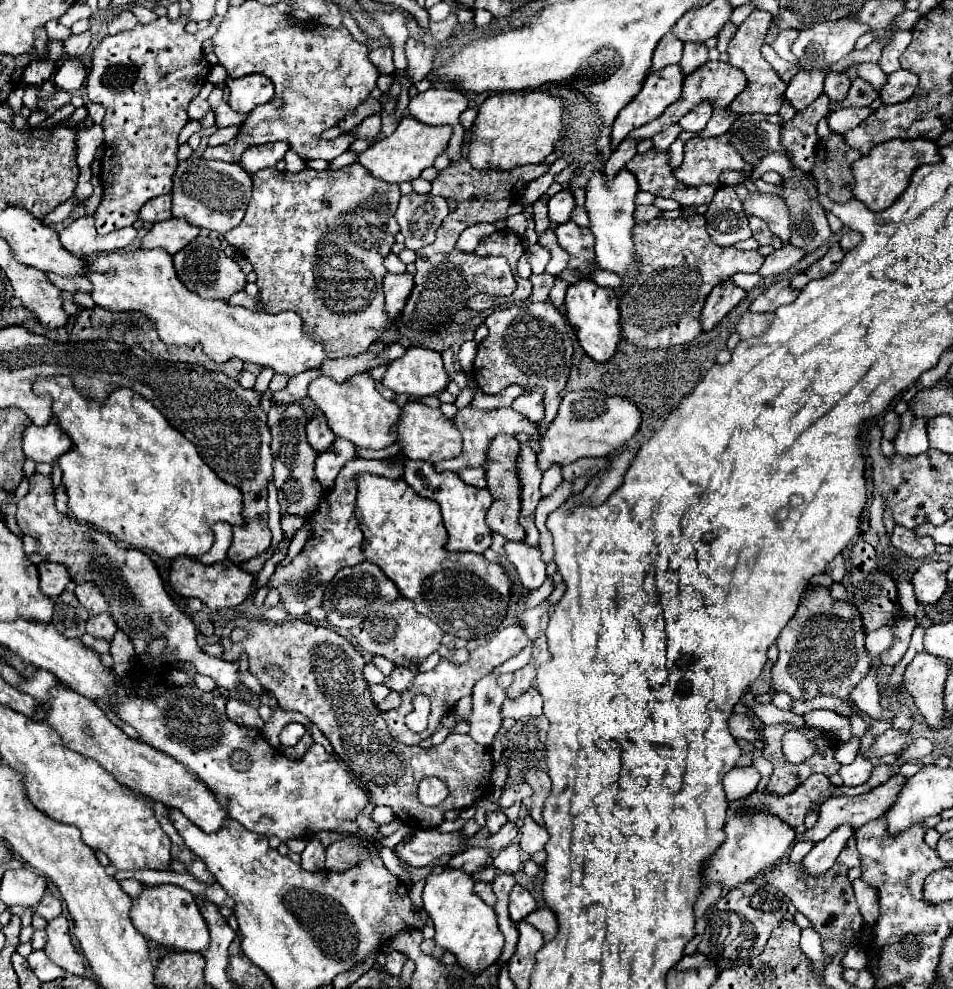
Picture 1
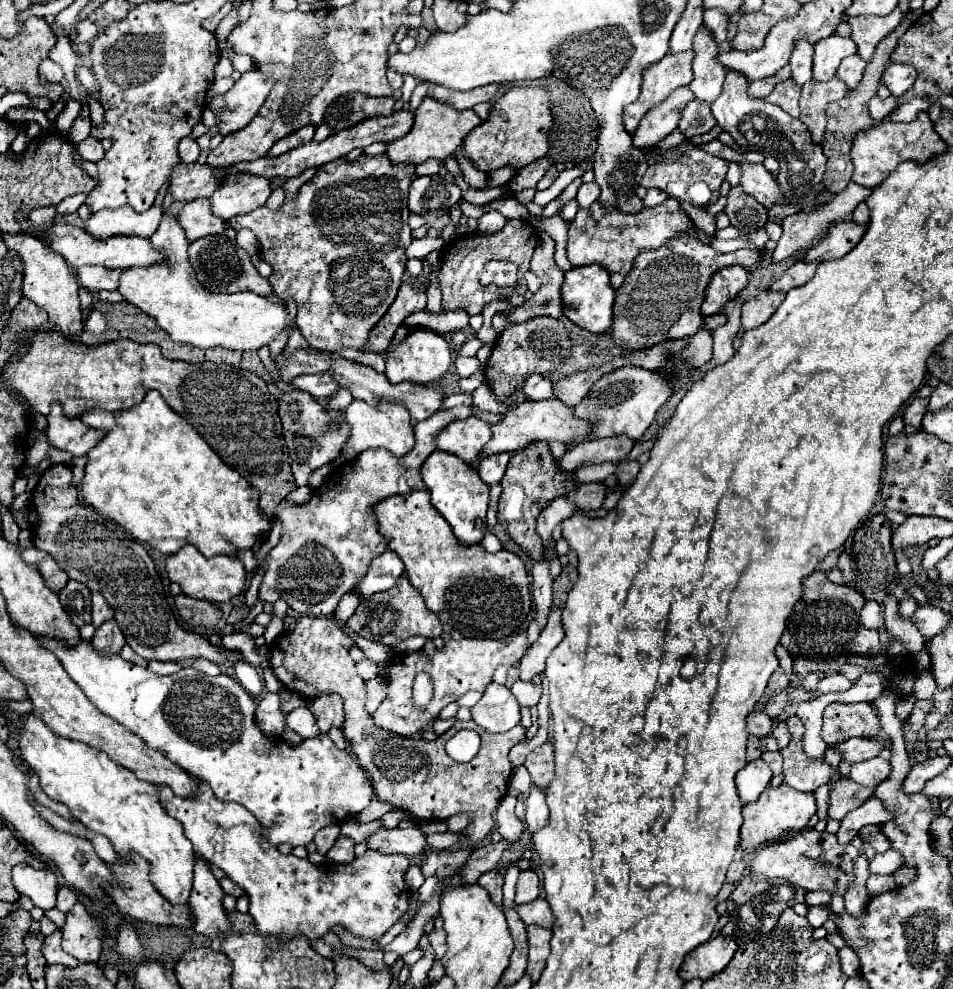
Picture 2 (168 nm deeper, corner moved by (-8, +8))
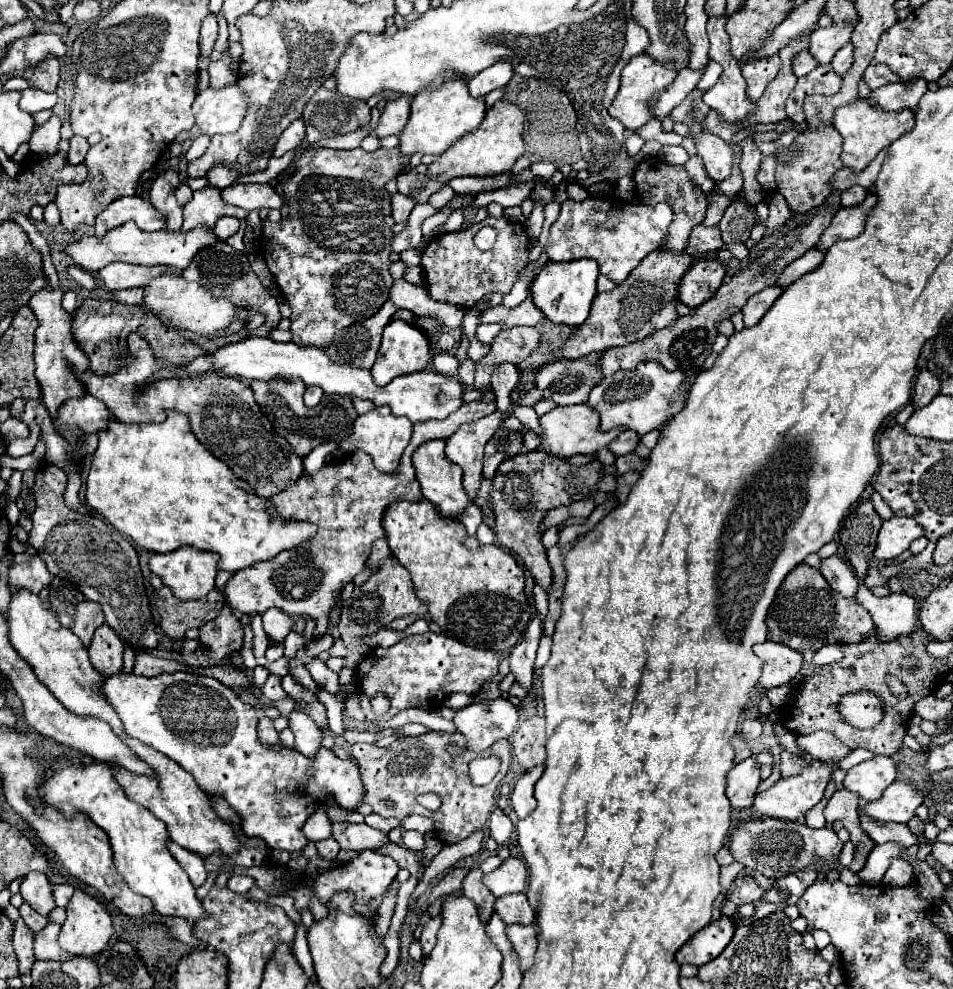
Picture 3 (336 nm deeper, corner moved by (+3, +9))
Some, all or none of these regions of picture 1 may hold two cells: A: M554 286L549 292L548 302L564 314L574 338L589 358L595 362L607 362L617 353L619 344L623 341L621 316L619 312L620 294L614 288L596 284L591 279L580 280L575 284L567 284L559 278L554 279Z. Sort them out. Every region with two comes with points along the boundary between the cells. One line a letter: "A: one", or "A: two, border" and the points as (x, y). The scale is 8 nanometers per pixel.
A: two, border (570, 285), (565, 290), (564, 315)

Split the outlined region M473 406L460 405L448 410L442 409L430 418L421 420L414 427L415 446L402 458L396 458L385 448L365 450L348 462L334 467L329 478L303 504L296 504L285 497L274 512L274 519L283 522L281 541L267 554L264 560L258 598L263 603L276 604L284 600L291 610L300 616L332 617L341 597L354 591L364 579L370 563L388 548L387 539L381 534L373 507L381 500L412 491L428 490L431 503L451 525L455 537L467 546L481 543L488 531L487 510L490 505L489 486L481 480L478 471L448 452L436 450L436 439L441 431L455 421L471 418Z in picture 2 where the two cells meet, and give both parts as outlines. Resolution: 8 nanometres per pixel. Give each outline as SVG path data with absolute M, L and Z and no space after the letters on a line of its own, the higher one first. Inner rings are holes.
M472 405L439 410L415 425L415 446L402 458L396 458L385 448L365 450L338 468L334 467L329 478L319 488L312 490L313 494L307 502L296 504L285 497L274 512L274 519L283 522L283 532L279 544L264 560L262 581L258 591L259 600L273 605L277 600L284 600L289 608L300 616L332 617L341 597L354 591L358 583L364 579L373 558L388 548L387 539L381 534L373 507L390 496L426 490L426 484L420 474L421 465L433 451L436 451L437 436L450 423L466 420L471 416L474 416Z
M441 450L433 451L421 465L421 478L431 495L431 503L451 525L455 537L467 546L481 543L488 531L487 510L490 505L489 486L481 480L478 471L461 458Z

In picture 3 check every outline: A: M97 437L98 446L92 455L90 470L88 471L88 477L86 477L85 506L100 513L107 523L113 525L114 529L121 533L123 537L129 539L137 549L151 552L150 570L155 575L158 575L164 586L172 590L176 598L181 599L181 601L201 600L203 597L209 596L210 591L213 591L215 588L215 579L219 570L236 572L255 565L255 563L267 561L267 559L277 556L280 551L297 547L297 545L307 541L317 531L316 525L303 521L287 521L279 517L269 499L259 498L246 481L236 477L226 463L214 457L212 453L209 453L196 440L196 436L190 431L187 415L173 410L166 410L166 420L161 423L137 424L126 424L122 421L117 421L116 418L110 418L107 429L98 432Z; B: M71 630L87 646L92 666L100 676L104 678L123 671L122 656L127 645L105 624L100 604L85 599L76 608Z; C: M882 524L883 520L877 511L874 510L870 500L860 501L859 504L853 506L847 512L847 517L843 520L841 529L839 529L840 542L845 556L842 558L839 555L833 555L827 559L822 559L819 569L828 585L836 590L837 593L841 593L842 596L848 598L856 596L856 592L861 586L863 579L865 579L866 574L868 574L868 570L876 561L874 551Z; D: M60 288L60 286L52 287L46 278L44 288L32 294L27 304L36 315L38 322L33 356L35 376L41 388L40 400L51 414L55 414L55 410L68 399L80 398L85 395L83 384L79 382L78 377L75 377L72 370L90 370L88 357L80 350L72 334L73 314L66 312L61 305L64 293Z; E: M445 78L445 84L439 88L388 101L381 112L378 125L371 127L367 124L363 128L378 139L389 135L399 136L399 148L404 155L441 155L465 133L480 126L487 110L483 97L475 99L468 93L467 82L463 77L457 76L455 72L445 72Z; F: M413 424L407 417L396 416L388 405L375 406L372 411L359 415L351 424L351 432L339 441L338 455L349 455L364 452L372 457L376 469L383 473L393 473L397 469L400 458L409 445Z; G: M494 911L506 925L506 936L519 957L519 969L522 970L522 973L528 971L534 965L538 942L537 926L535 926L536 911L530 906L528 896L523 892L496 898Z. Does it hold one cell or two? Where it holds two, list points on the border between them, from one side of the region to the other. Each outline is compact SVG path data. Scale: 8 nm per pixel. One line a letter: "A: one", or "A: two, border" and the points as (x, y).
A: two, border (151, 554), (174, 550), (182, 545), (194, 546), (215, 552), (218, 570)
B: two, border (104, 624), (100, 625), (93, 632), (88, 646)
C: two, border (843, 558), (852, 569), (861, 581)
D: one
E: two, border (410, 97), (409, 114), (399, 135)
F: one
G: two, border (534, 925), (512, 923), (506, 926)

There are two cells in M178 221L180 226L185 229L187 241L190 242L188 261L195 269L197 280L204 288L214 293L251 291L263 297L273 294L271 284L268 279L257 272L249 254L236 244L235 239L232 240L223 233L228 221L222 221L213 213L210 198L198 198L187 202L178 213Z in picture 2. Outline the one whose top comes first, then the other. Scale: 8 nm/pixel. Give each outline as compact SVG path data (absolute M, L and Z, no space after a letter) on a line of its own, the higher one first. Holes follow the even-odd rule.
M198 198L187 202L178 213L178 221L185 229L187 241L190 243L201 237L223 233L228 223L213 213L210 198Z
M221 233L201 237L194 243L190 243L188 246L188 261L191 267L195 269L197 280L204 288L214 293L251 291L254 294L259 294L259 296L269 297L270 294L273 294L273 288L268 279L257 272L258 270L253 266L249 254L243 248L240 248L235 241L235 239L232 240Z

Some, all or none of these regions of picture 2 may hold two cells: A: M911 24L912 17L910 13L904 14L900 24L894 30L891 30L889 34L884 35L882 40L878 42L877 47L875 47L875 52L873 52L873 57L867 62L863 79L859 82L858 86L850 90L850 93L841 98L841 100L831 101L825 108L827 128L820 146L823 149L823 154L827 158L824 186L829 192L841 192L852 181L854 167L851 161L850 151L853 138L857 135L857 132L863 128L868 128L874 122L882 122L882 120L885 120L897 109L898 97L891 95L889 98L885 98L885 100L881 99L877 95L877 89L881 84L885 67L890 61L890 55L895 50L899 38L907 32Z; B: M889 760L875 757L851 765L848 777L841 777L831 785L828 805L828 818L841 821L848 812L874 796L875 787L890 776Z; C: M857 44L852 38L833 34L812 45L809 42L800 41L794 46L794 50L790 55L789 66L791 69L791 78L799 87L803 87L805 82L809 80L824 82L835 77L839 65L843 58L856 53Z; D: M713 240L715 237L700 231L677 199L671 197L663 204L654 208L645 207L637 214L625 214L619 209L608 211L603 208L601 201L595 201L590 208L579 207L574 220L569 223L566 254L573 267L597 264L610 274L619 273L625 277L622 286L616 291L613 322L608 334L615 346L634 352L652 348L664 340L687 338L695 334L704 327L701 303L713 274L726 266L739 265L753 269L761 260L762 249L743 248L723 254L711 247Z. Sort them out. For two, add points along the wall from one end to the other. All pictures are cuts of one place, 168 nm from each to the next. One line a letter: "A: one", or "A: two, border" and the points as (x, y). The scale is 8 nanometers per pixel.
A: two, border (876, 95), (866, 104), (869, 116), (874, 121)
B: two, border (847, 777), (862, 785), (874, 787)
C: two, border (814, 45), (811, 67), (812, 78)
D: two, border (710, 245), (690, 234), (673, 237), (656, 249), (642, 250), (624, 276)

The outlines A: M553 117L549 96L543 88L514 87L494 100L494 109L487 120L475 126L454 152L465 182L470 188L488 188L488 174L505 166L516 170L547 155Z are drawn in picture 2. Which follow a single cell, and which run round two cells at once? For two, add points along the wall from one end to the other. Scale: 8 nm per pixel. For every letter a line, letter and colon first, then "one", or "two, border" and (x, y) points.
A: two, border (460, 148), (460, 152), (487, 175)

